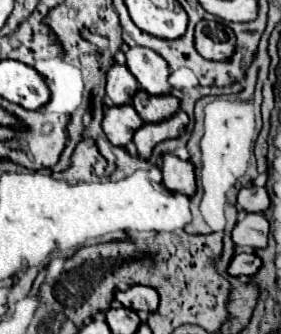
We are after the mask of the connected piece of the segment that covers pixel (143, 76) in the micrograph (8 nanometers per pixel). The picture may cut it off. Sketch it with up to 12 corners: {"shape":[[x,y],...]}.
{"shape":[[127,46],[127,68],[153,96],[173,92],[169,66],[145,46]]}

